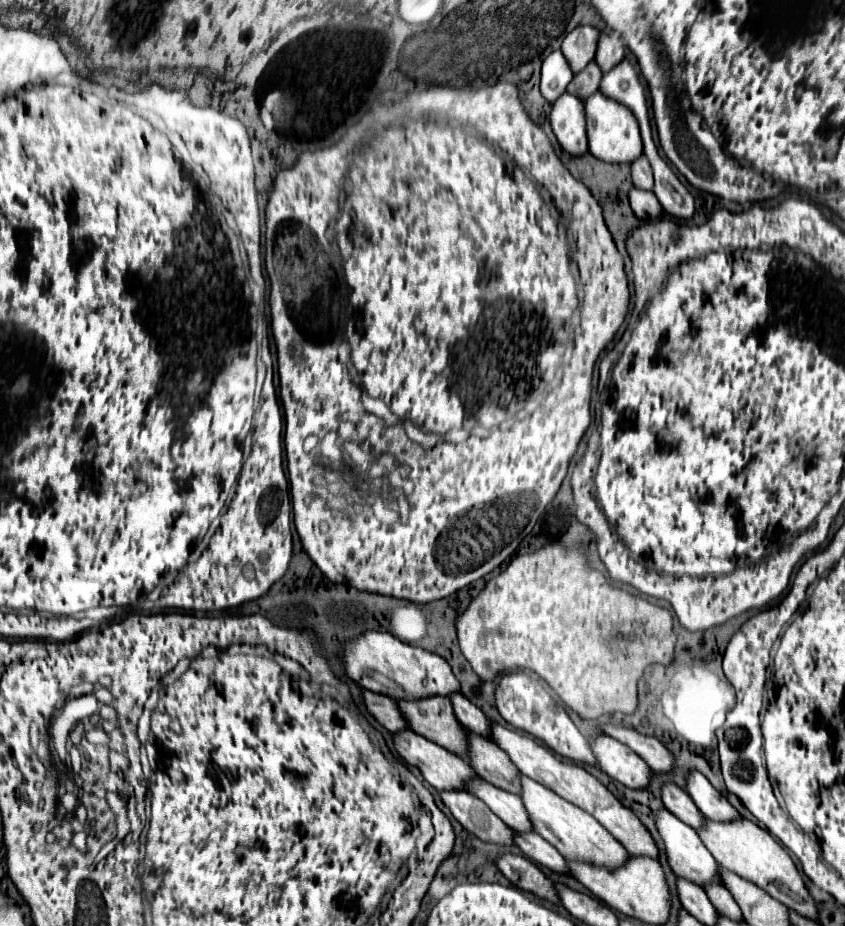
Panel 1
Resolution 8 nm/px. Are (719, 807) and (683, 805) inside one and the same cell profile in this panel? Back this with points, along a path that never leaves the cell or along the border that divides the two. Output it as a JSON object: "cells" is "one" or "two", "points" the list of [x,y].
{"cells":"two","points":[[686,790],[706,819]]}

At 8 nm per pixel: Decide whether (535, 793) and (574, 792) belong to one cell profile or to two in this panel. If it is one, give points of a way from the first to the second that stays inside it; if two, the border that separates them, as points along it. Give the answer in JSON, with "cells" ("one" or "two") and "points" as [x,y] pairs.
{"cells":"two","points":[[520,775],[528,776],[531,780],[535,780],[535,782],[558,794],[567,802],[582,808],[611,833]]}

